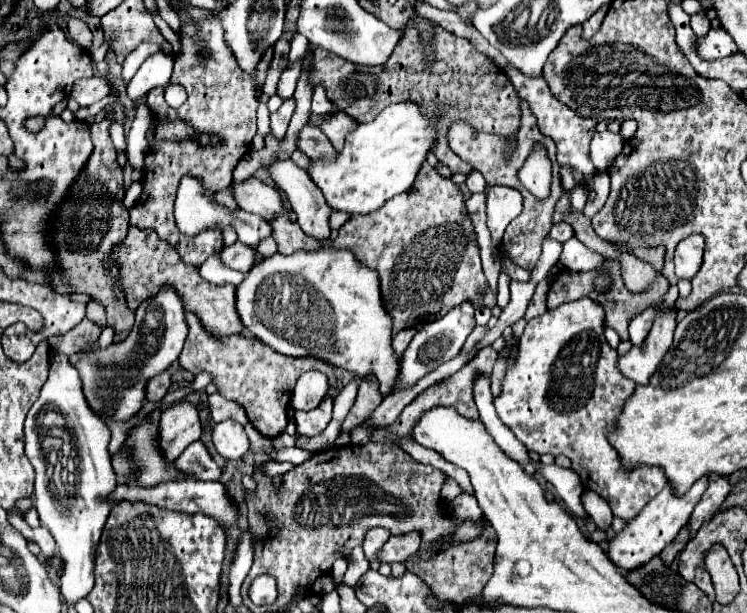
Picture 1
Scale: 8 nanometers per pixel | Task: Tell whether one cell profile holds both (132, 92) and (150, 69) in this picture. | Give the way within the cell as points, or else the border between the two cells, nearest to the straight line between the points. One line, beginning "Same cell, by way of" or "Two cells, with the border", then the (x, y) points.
Same cell, by way of (139, 79)

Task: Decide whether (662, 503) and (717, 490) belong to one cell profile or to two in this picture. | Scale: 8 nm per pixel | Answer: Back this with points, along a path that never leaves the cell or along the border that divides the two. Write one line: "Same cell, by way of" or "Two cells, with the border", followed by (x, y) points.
Two cells, with the border (686, 527), (695, 506), (699, 503), (705, 490), (707, 490), (711, 478)

